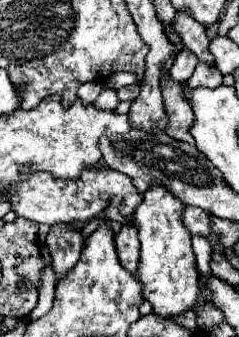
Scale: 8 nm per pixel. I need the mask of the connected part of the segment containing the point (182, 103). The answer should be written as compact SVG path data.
M171 56L171 60L167 60L167 64L163 66L163 100L165 100L165 108L169 114L169 126L167 126L167 134L175 140L188 142L195 145L195 140L189 134L189 127L193 123L193 110L189 106L189 102L181 96L181 82L175 80L167 80L167 72L171 70L175 56Z

